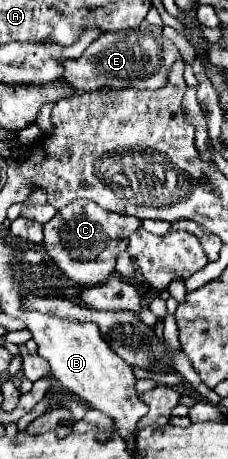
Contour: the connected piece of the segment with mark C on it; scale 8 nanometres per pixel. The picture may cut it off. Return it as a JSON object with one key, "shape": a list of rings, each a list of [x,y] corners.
{"shape":[[[77,200],[57,210],[57,216],[51,218],[51,222],[43,224],[43,246],[49,258],[69,280],[81,286],[95,286],[113,274],[117,256],[127,250],[129,236],[139,226],[141,220],[135,216],[109,212],[91,200]]]}

